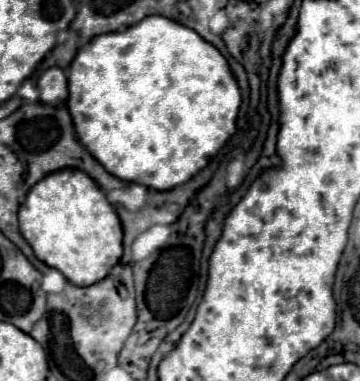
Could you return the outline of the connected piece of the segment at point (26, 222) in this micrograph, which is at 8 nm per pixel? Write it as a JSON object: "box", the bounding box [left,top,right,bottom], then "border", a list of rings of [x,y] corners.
{"box":[19,169,123,287],"border":[[[63,169],[43,177],[29,191],[25,203],[19,209],[19,227],[23,237],[33,247],[37,259],[61,271],[73,285],[79,285],[79,287],[93,285],[105,279],[123,255],[123,229],[121,229],[121,219],[117,211],[107,201],[105,193],[97,187],[97,183],[79,169]]]}

